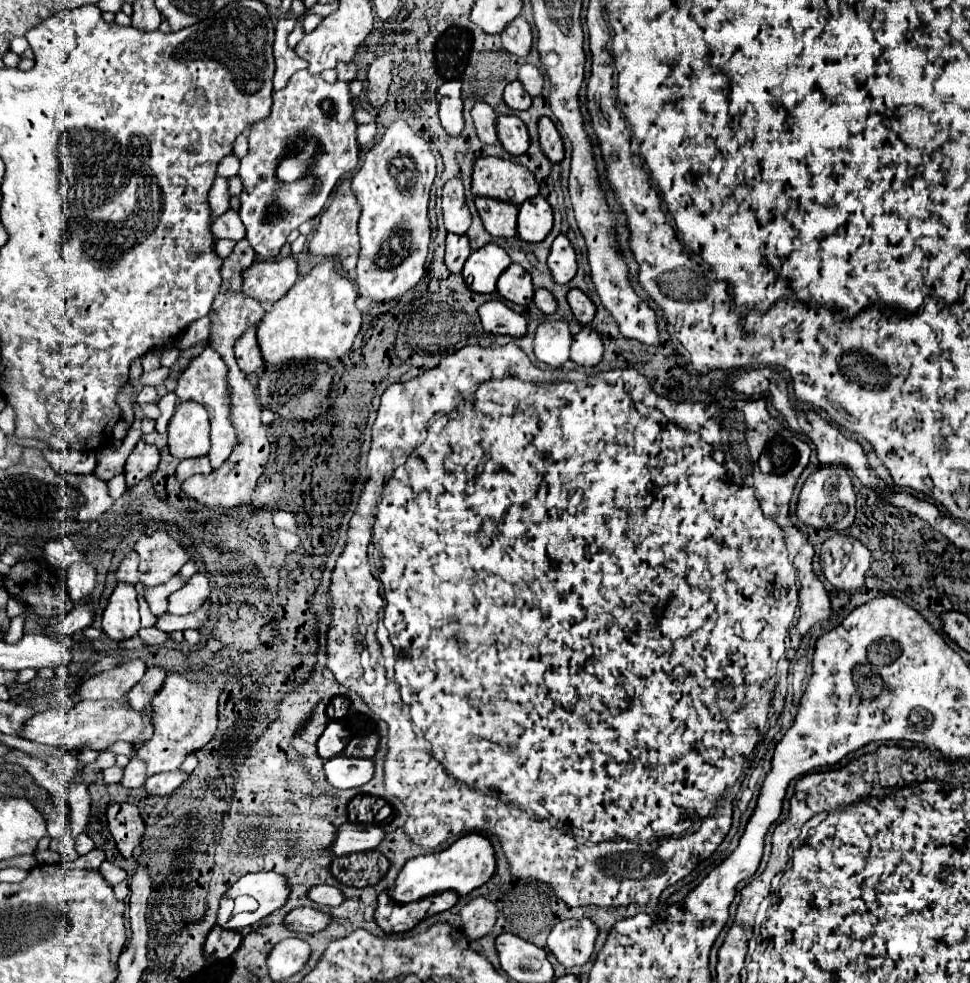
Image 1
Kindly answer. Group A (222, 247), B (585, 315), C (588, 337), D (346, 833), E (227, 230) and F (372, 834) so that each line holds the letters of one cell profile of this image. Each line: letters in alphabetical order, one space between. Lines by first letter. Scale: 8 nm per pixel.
A
B
C
D F
E

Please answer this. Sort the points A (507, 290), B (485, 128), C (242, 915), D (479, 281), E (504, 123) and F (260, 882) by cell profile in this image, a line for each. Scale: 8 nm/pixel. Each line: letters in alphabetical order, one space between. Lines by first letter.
A
B
C F
D
E

